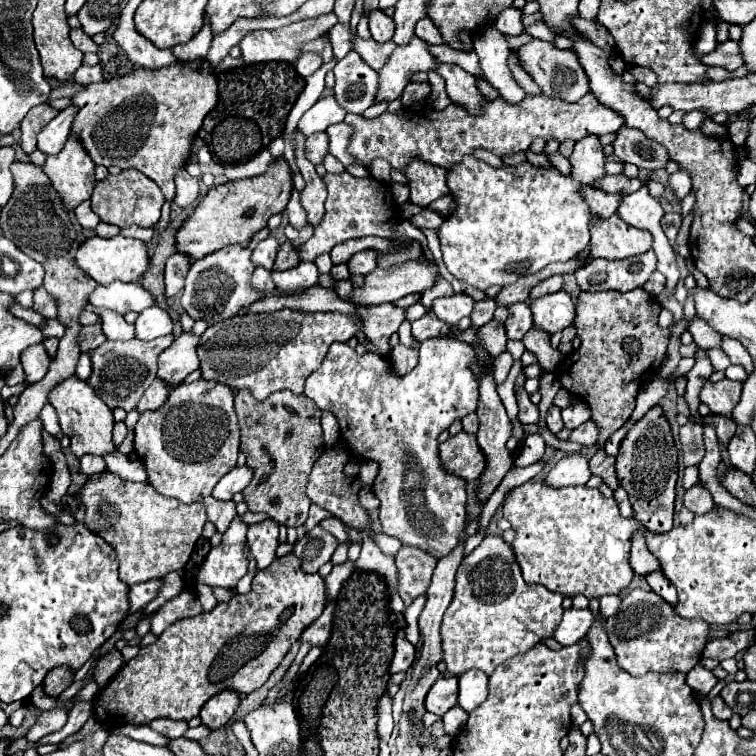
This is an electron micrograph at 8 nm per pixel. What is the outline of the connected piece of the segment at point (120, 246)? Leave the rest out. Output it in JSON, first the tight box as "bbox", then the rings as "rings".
{"bbox":[76,234,148,286],"rings":[[[122,234],[104,240],[98,236],[86,238],[80,244],[80,250],[76,252],[76,266],[82,268],[92,280],[96,280],[102,286],[108,286],[116,280],[120,282],[138,282],[138,278],[148,270],[148,250],[146,244],[142,240],[134,240],[134,238],[126,238]]]}

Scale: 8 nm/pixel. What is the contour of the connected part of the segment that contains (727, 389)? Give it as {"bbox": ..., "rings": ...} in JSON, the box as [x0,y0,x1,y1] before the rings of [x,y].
{"bbox":[700,380,742,416],"rings":[[[722,380],[722,382],[706,382],[702,392],[700,392],[700,400],[712,410],[712,414],[722,414],[722,416],[732,416],[734,406],[738,404],[742,394],[742,384],[740,382],[732,382],[732,380]]]}

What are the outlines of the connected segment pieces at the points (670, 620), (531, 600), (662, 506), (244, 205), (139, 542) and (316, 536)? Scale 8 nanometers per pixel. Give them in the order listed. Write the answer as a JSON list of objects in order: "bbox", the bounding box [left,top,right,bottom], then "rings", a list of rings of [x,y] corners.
[{"bbox":[604,590,710,676],"rings":[[[630,590],[618,608],[618,612],[604,624],[610,644],[614,646],[618,666],[632,676],[646,672],[690,672],[702,658],[706,636],[710,626],[702,620],[686,620],[662,600],[658,594],[648,590]]]},{"bbox":[442,536,562,676],"rings":[[[486,536],[460,564],[456,576],[454,598],[442,620],[444,662],[450,674],[460,676],[472,668],[492,674],[498,664],[548,638],[562,618],[562,596],[544,586],[526,584],[502,536]]]},{"bbox":[616,406,678,532],"rings":[[[654,406],[642,420],[632,426],[628,436],[622,440],[620,452],[616,456],[616,474],[620,486],[630,496],[634,518],[642,522],[650,532],[668,532],[672,528],[674,484],[678,478],[676,462],[676,446],[670,434],[670,426],[660,406]]]},{"bbox":[176,160,292,262],"rings":[[[276,160],[262,176],[226,182],[222,186],[210,188],[208,194],[196,206],[196,210],[178,228],[176,252],[186,254],[194,262],[230,244],[238,244],[242,248],[248,246],[252,236],[258,230],[266,228],[266,220],[272,214],[280,214],[286,208],[290,200],[290,190],[292,174],[286,160]]]},{"bbox":[80,470,206,586],"rings":[[[108,470],[100,472],[98,478],[88,478],[80,494],[86,508],[84,522],[94,534],[112,544],[120,562],[118,576],[128,586],[182,570],[190,560],[206,522],[204,502],[184,504],[176,498],[158,494],[148,482],[124,482]]]},{"bbox":[292,526,338,574],"rings":[[[316,526],[304,538],[296,540],[292,554],[302,562],[304,572],[314,574],[314,572],[318,572],[318,568],[322,564],[326,564],[330,560],[336,546],[338,546],[338,542],[334,540],[334,536],[330,532],[326,532],[324,528]]]}]

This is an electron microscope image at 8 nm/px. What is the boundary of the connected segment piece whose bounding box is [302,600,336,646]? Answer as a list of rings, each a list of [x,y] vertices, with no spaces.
[[[336,600],[328,602],[324,608],[322,616],[316,618],[304,632],[302,632],[302,642],[310,642],[312,646],[324,646],[328,642],[328,636],[331,635],[334,619],[334,608]]]

